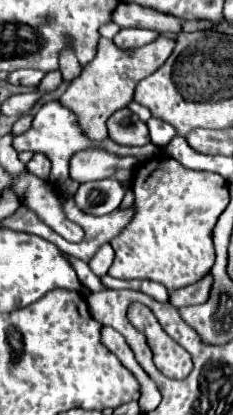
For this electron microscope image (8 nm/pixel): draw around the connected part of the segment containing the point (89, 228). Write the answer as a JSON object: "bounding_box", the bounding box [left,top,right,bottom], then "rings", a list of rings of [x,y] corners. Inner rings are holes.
{"bounding_box":[38,195,136,263],"rings":[[[64,195],[62,201],[64,201],[66,217],[68,217],[70,221],[78,223],[78,225],[84,229],[86,237],[84,237],[80,243],[70,243],[70,241],[66,241],[66,239],[62,239],[58,233],[38,233],[38,237],[42,237],[42,239],[54,243],[60,251],[64,251],[64,253],[68,253],[68,255],[74,255],[74,257],[82,259],[84,263],[88,263],[88,261],[94,257],[94,253],[96,253],[104,243],[110,243],[110,241],[132,221],[132,217],[134,217],[134,213],[136,213],[136,209],[134,209],[134,205],[132,205],[132,207],[128,207],[128,209],[116,209],[116,211],[112,211],[110,215],[90,219],[90,217],[86,217],[86,213],[82,213],[82,211],[74,205],[72,197]]]}

